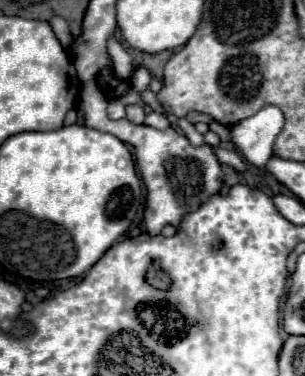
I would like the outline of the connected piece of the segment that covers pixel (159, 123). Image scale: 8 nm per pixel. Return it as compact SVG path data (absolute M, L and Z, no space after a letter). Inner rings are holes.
M150 112L150 114L146 114L144 124L154 126L154 128L158 128L158 130L164 130L164 128L168 128L168 126L170 126L168 118L166 118L164 114L160 114L160 112Z

